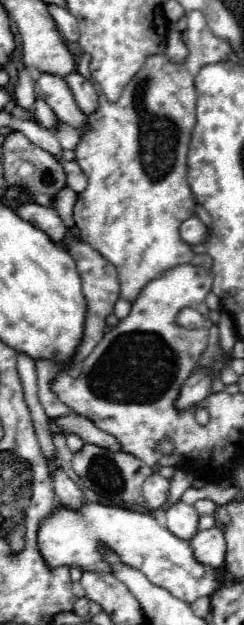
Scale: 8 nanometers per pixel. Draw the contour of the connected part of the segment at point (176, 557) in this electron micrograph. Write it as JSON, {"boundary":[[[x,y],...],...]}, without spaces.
{"boundary":[[[82,502],[80,508],[72,510],[58,504],[52,514],[40,520],[38,526],[38,550],[50,568],[80,568],[84,572],[112,572],[112,566],[104,560],[104,550],[120,556],[120,562],[138,568],[150,582],[166,588],[176,598],[192,604],[200,596],[210,596],[222,582],[220,570],[208,570],[192,558],[188,542],[176,538],[164,528],[150,512],[138,512],[124,506]]]}

